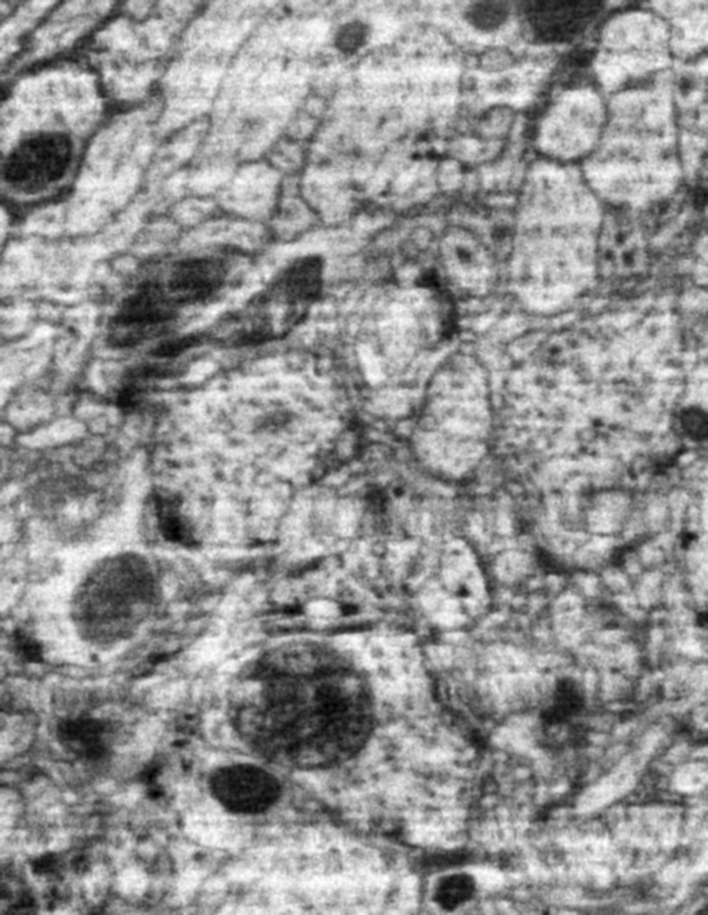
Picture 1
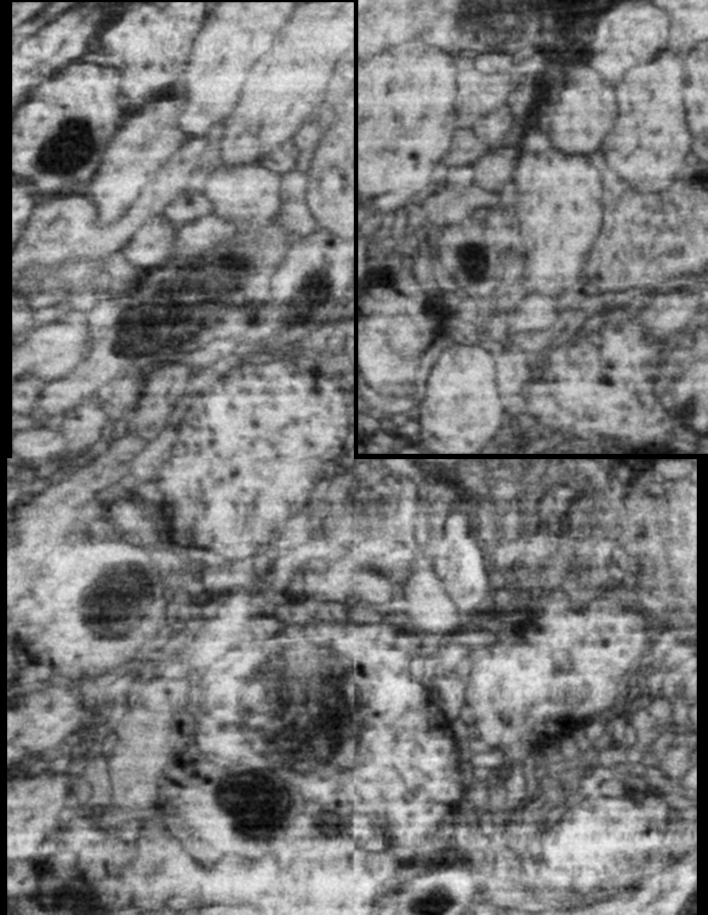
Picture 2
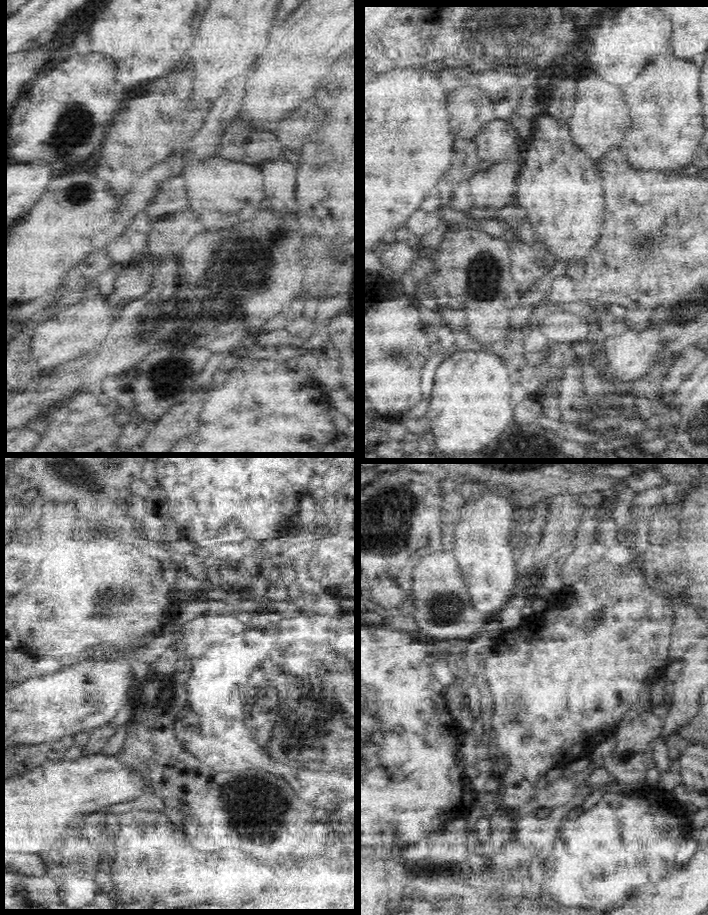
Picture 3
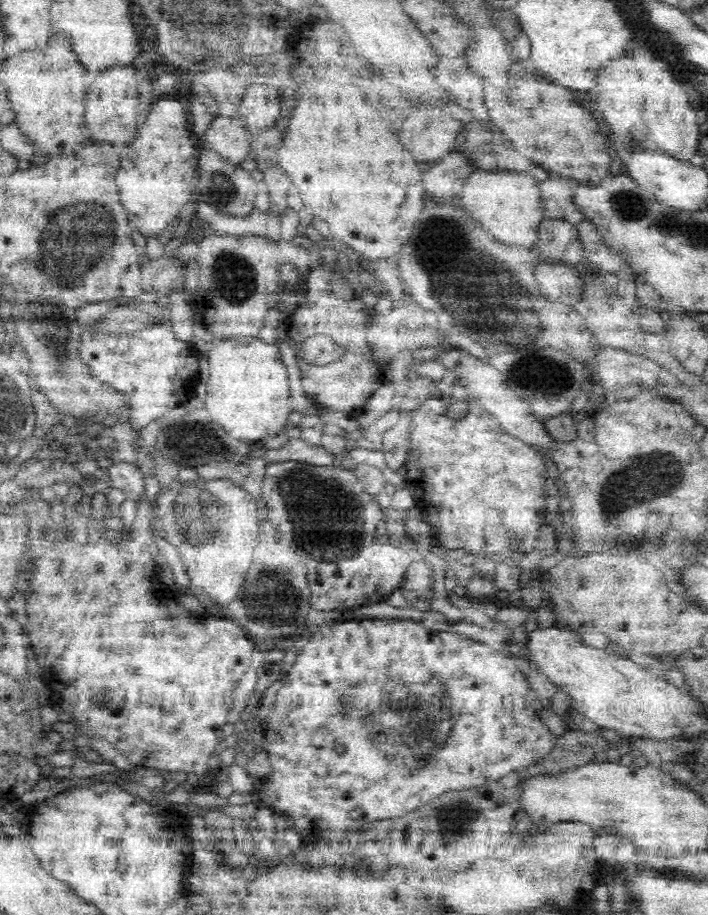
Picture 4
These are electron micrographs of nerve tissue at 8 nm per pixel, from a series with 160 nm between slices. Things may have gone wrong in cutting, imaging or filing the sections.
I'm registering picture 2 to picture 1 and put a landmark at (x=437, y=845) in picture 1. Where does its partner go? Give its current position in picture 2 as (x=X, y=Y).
(x=426, y=846)

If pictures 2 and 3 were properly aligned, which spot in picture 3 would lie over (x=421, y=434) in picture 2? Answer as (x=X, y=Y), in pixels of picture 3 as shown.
(x=428, y=444)

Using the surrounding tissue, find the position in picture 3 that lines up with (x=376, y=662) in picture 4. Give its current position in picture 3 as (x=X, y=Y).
(x=335, y=656)

